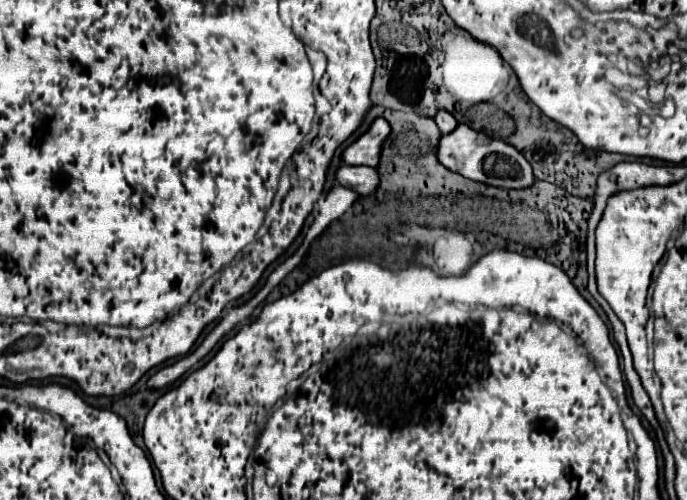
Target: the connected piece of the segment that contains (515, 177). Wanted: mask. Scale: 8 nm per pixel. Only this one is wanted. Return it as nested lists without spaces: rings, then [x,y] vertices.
[[[465,123],[457,125],[451,133],[441,135],[437,157],[447,169],[451,169],[451,171],[455,171],[467,179],[495,185],[495,187],[521,189],[521,187],[531,187],[535,181],[529,161],[513,145],[509,145],[501,139],[487,137],[485,133],[475,131]]]

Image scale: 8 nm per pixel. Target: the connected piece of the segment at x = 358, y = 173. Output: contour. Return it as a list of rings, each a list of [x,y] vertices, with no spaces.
[[[341,165],[335,173],[335,179],[339,185],[353,189],[359,195],[369,195],[377,183],[377,171],[373,167],[353,167],[353,165]]]

